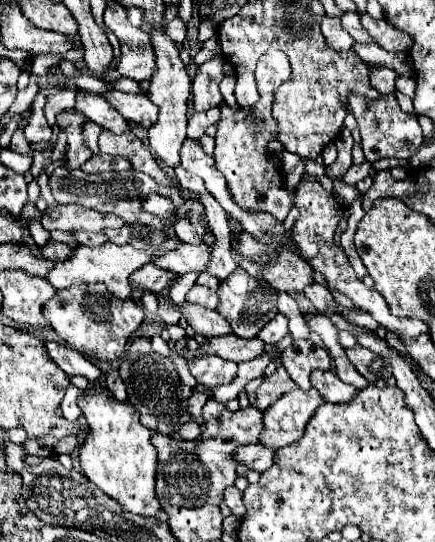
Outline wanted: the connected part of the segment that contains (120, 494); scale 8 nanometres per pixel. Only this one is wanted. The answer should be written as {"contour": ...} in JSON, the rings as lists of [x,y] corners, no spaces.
{"contour":[[[94,383],[78,397],[78,407],[86,419],[86,437],[80,445],[80,463],[84,475],[98,485],[106,495],[120,501],[130,513],[154,517],[160,503],[154,495],[156,477],[156,449],[150,443],[152,431],[140,423],[140,413],[132,403],[112,397],[104,383]]]}

